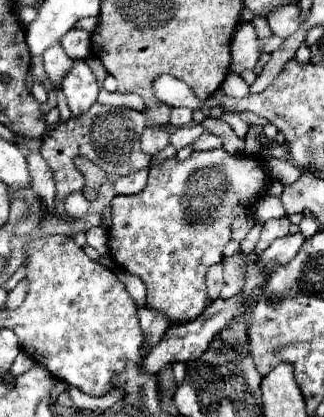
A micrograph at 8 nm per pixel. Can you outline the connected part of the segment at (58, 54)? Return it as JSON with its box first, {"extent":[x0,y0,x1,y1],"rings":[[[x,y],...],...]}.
{"extent":[43,43,73,85],"rings":[[[53,43],[53,47],[49,47],[45,53],[43,53],[43,61],[45,61],[45,71],[51,79],[53,85],[59,85],[65,71],[69,71],[69,67],[73,65],[73,59],[67,57],[67,53],[63,51],[61,43]]]}

